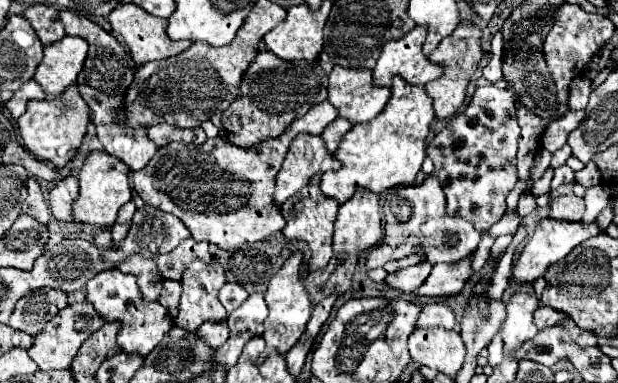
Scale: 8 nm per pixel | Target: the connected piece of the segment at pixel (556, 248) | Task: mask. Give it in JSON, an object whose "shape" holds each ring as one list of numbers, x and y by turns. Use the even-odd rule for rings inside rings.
{"shape":[[551,217,541,219,539,225,537,225,537,229,535,229,535,233,533,233,533,237,527,241,527,245,519,253,517,261,513,261,513,265,511,265,511,271,513,271,511,273,511,279,517,281,519,285,523,285,523,283,531,285,535,279,539,279,539,277,545,275,545,271,547,271,547,267,551,263,563,259,575,245,579,245,579,243,583,243,583,241,595,237,595,235,599,235,599,229,597,229,595,221,591,225,583,225,583,223,555,221]]}

